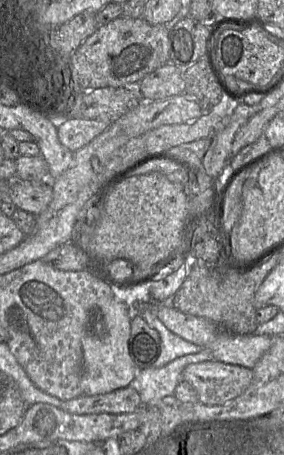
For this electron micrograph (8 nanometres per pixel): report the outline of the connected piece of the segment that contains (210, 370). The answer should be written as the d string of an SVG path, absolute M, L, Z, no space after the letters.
M217 360L189 364L182 372L182 380L191 384L198 393L199 402L208 406L222 405L235 399L250 385L252 378L252 369Z

